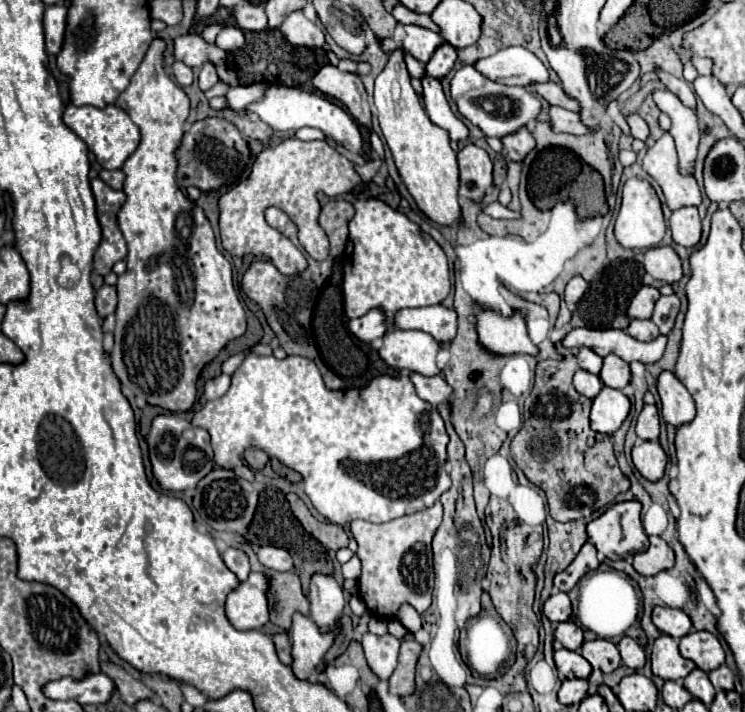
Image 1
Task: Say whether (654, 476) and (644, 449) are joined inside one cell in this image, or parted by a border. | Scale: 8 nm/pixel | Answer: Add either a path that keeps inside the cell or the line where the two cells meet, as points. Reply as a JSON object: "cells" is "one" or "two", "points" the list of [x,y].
{"cells":"one","points":[[648,462]]}

